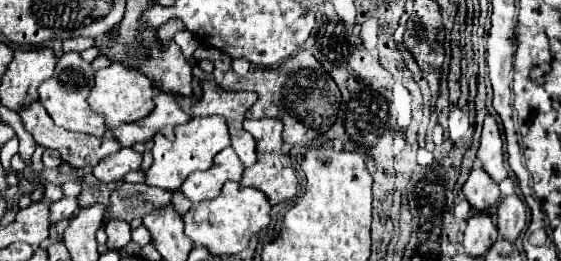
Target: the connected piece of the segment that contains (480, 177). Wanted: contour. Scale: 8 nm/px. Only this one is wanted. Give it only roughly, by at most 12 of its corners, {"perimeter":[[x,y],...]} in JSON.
{"perimeter":[[474,164],[462,192],[474,212],[500,202],[498,184]]}

